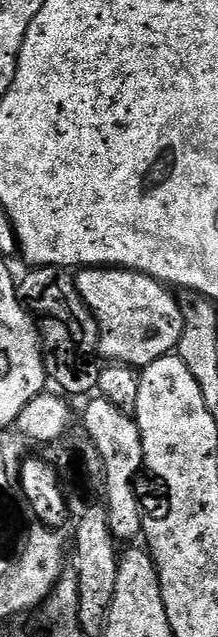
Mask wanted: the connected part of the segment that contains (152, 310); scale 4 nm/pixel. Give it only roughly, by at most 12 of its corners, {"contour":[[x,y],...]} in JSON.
{"contour":[[78,269],[100,357],[176,351],[183,306],[138,270]]}

